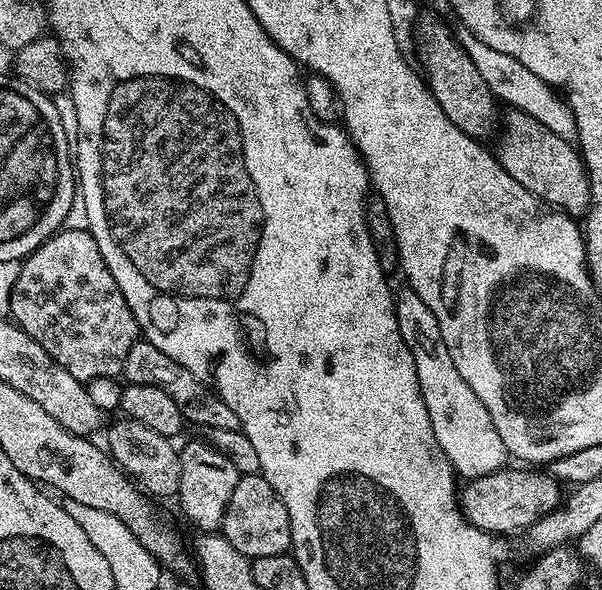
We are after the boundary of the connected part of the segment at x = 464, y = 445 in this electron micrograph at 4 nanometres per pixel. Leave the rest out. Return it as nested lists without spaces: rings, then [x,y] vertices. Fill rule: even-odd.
[[[412,290],[404,291],[398,291],[395,296],[399,334],[403,342],[407,342],[411,358],[415,358],[423,402],[427,402],[427,414],[443,454],[447,454],[454,473],[466,481],[498,472],[506,467],[507,453],[503,438],[499,438],[499,430],[495,430],[495,422],[491,422],[491,414],[487,414],[487,406],[475,398],[475,390],[471,390],[471,386],[463,382],[459,370],[455,370],[455,362],[451,362],[451,354],[447,354],[447,342],[443,342],[439,322],[435,314],[431,314],[427,302]]]

